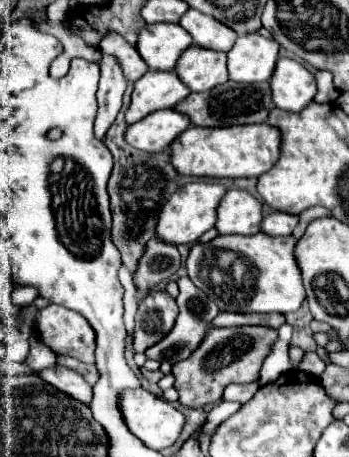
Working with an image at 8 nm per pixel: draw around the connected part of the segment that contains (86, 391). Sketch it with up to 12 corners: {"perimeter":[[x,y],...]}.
{"perimeter":[[61,365],[39,373],[43,381],[85,405],[93,399],[91,385]]}

